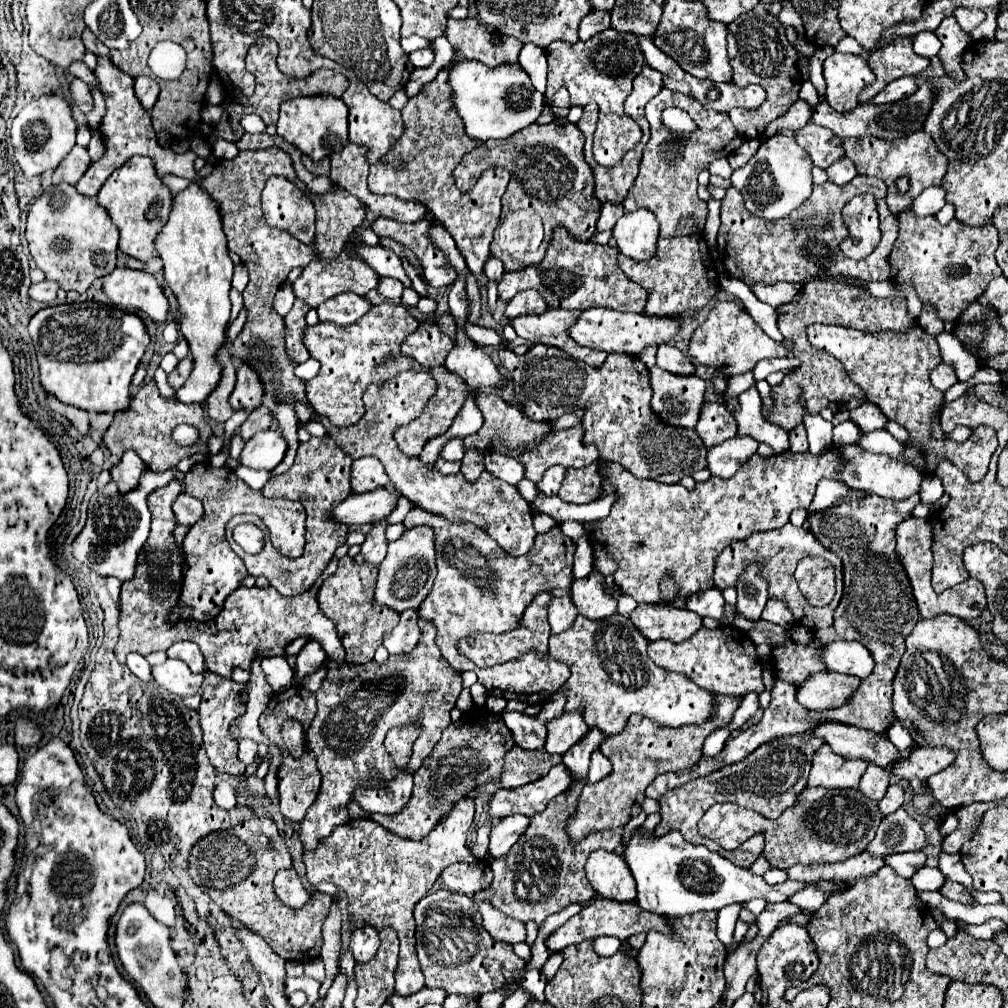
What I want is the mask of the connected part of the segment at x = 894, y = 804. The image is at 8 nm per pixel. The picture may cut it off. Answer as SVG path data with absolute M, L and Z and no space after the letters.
M892 784L886 792L886 796L878 802L878 808L884 816L896 812L900 806L902 806L902 796L904 796L904 790L898 786L898 784Z

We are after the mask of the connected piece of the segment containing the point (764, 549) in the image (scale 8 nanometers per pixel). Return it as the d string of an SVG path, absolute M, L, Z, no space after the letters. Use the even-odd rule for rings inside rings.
M784 524L782 528L776 528L776 530L766 530L766 532L756 532L740 542L734 542L732 546L728 546L716 560L716 570L714 570L714 584L718 590L724 590L724 588L736 588L740 576L742 576L742 570L748 568L750 564L754 562L760 562L762 564L762 578L768 582L768 596L770 598L776 598L776 600L782 600L788 604L788 610L792 612L794 620L806 628L812 628L812 630L820 630L820 628L828 628L832 626L832 616L834 616L834 610L842 598L842 560L830 552L828 548L824 548L818 538L808 532L806 528L798 528L794 524ZM806 556L822 556L826 558L828 562L832 562L836 566L836 598L824 606L824 608L812 608L804 596L800 594L798 586L796 586L796 580L794 580L794 570L796 570L796 564L798 560L806 558Z

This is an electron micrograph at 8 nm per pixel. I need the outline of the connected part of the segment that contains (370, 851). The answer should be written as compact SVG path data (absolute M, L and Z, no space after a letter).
M466 796L442 816L430 834L420 842L410 842L394 832L374 824L368 818L350 820L334 828L315 851L303 851L309 882L332 882L348 898L350 920L360 920L376 930L394 928L400 938L400 956L396 966L396 994L408 996L424 988L424 976L416 956L414 940L414 904L428 894L440 872L454 862L476 862L466 846L466 834L474 818L474 798Z

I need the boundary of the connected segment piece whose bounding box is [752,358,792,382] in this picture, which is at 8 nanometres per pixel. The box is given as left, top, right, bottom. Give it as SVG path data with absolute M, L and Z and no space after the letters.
M770 358L770 360L760 360L756 366L754 366L754 380L766 380L768 374L772 372L778 372L778 370L786 370L786 368L792 368L792 360L790 358Z

